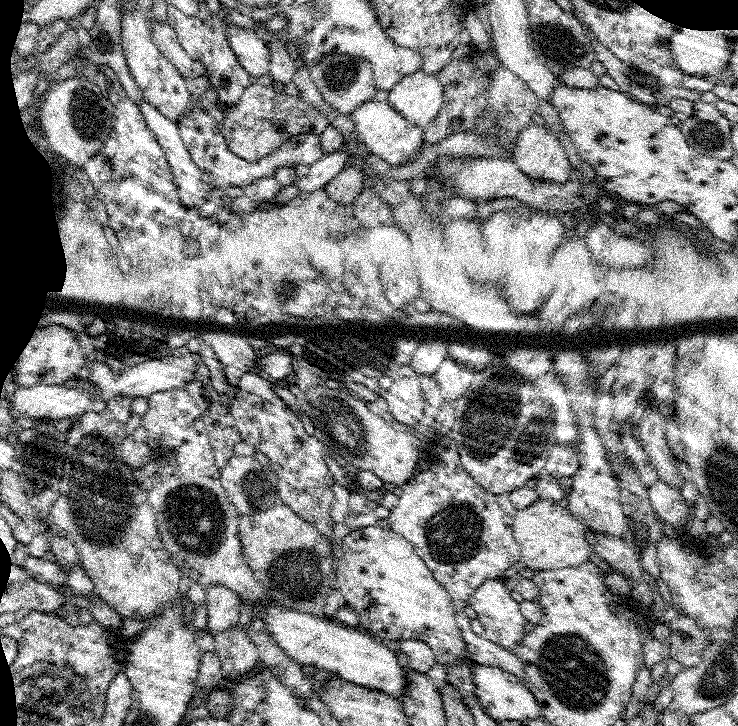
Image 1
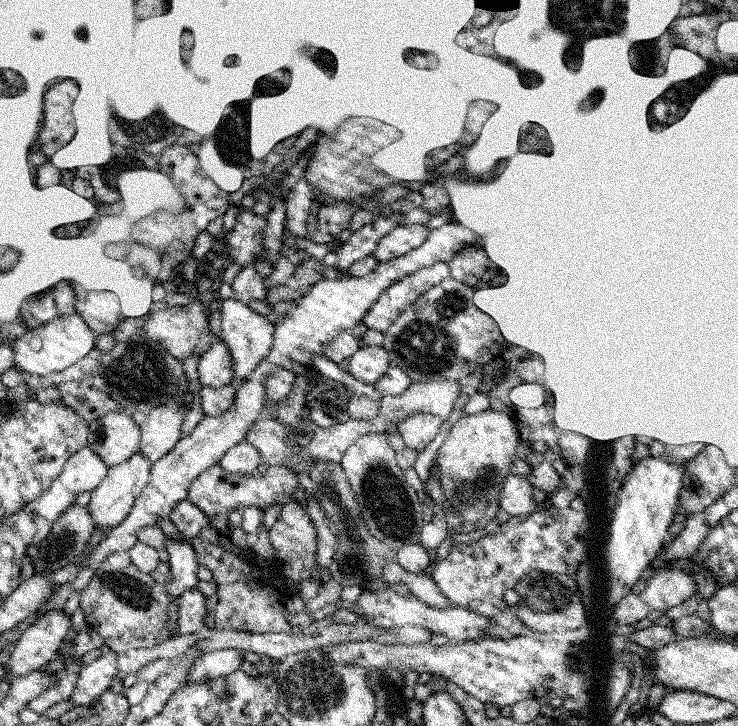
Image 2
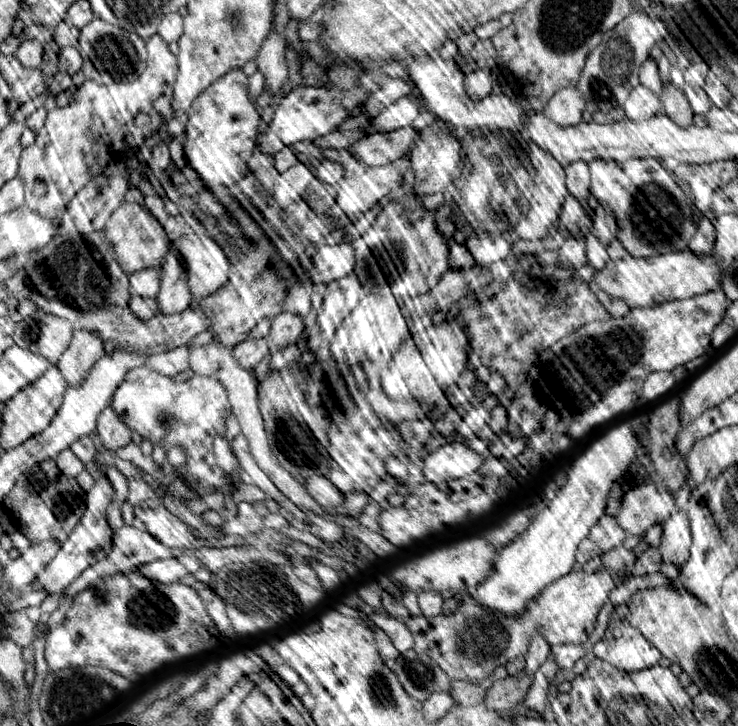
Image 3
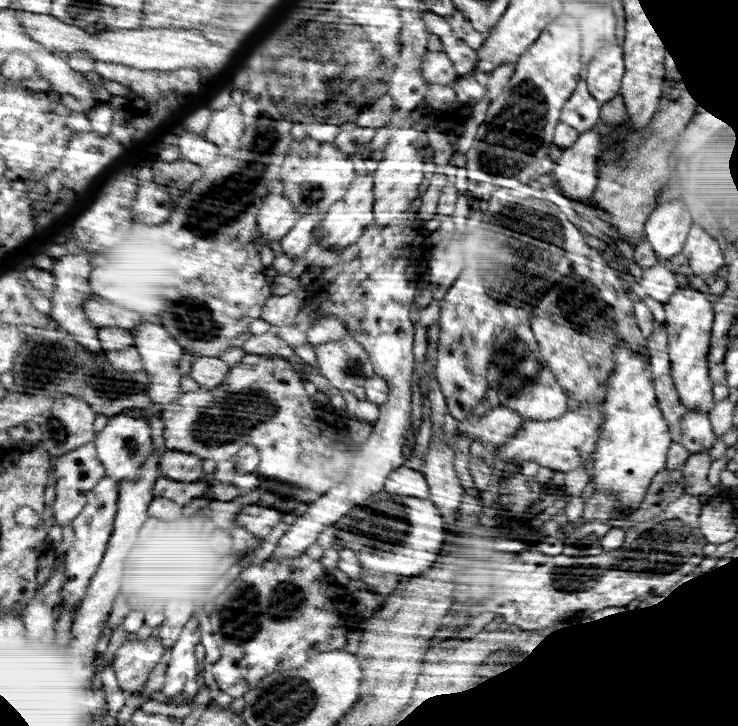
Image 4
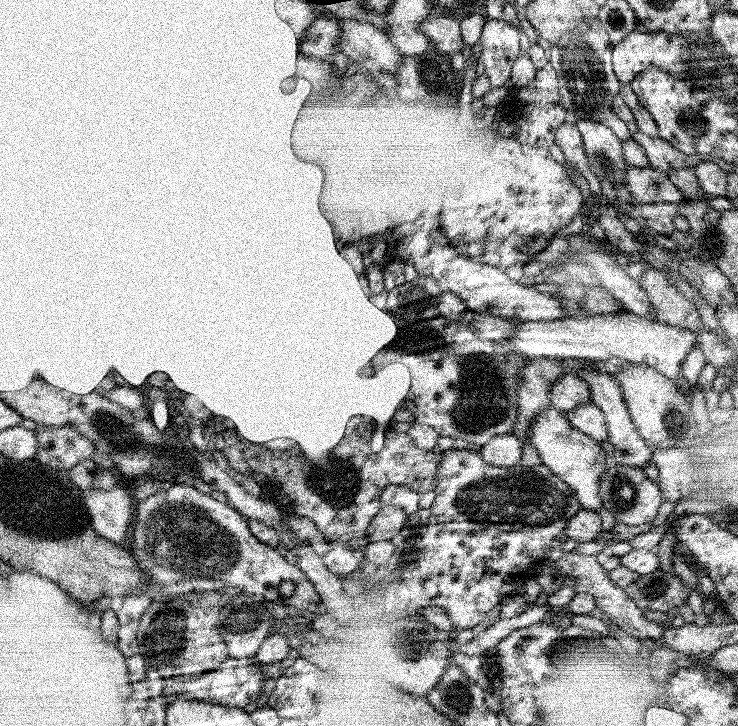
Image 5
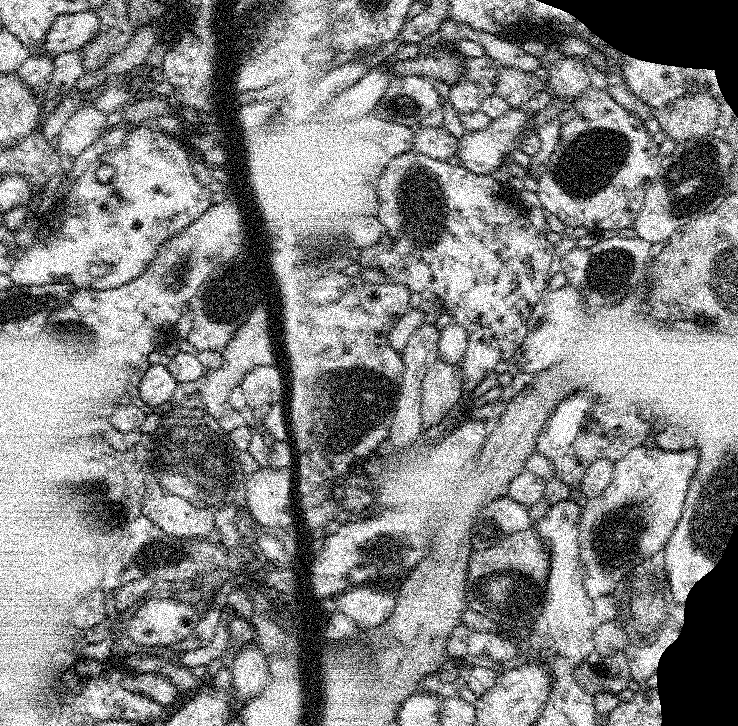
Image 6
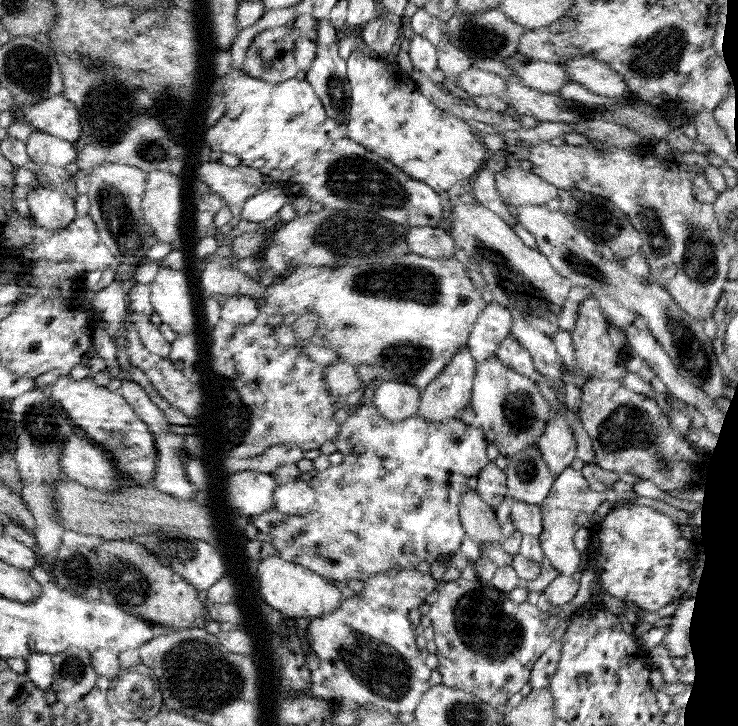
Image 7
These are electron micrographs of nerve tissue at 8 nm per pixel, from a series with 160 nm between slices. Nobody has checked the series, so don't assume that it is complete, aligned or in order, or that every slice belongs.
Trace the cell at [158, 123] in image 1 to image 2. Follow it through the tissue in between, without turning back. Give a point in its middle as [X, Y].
[214, 664]

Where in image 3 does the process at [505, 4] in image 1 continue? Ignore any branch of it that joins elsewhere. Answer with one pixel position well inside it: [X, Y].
[7, 235]

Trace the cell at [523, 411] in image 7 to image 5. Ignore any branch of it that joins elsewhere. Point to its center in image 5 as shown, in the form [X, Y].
[575, 458]

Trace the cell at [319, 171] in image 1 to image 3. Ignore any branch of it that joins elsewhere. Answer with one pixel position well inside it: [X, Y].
[90, 541]

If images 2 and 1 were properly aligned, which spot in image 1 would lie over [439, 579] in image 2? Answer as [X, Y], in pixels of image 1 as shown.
[266, 380]

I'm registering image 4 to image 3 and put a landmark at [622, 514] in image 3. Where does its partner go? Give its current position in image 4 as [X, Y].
[654, 264]

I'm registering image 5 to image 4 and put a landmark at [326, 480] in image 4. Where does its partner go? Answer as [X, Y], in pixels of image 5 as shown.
[452, 595]

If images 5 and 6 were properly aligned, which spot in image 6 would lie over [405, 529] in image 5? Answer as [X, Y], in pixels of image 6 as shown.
[439, 319]

